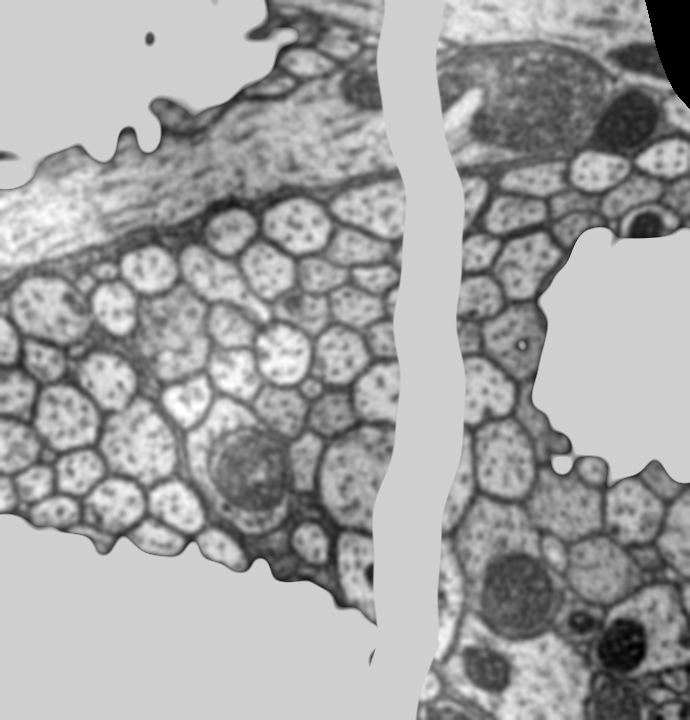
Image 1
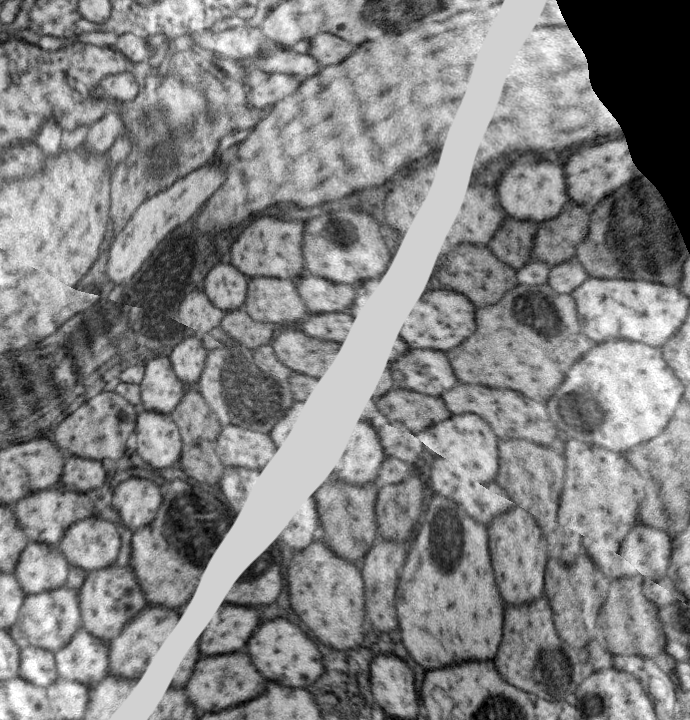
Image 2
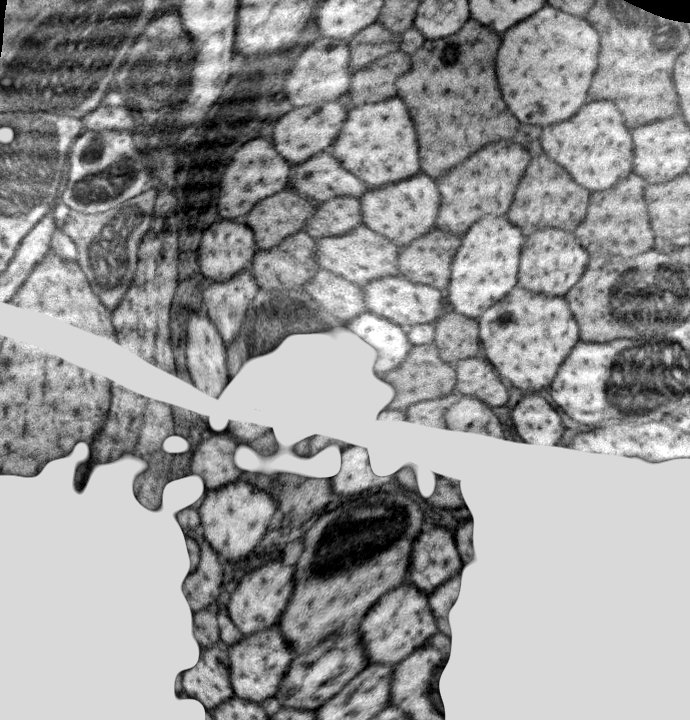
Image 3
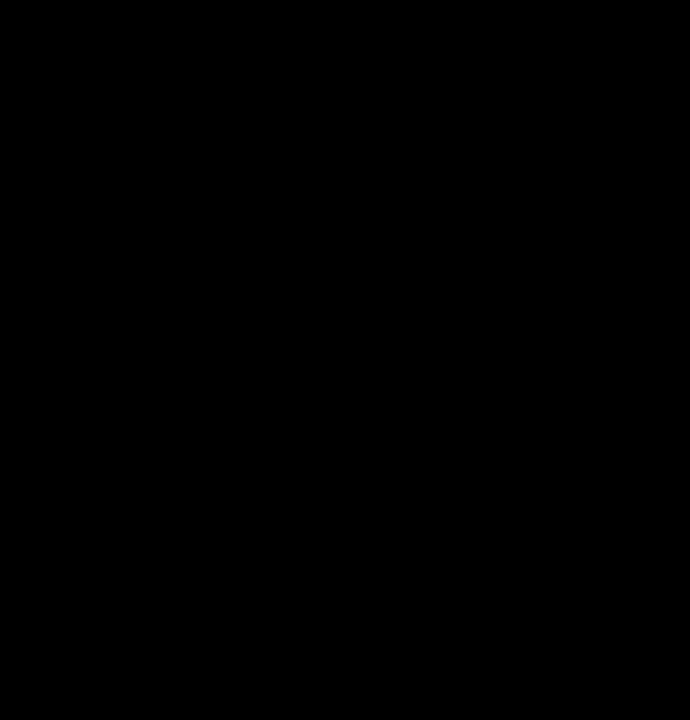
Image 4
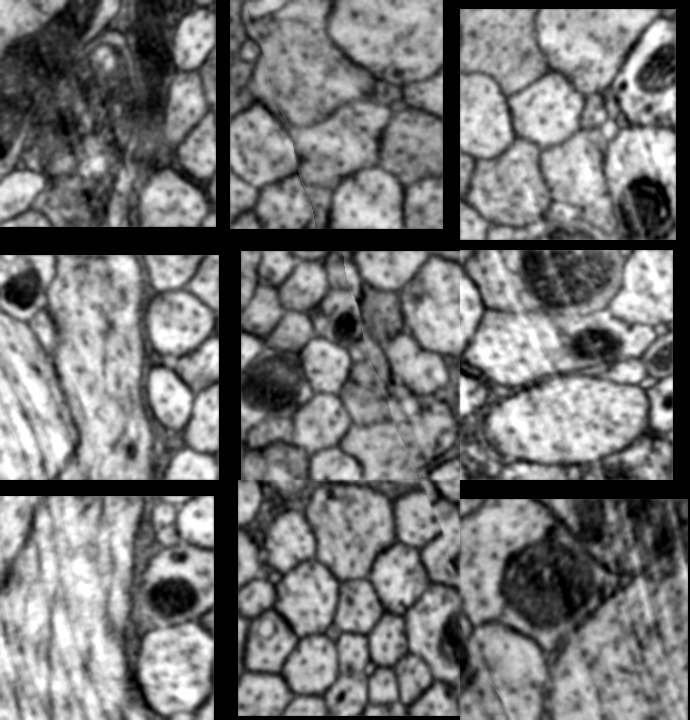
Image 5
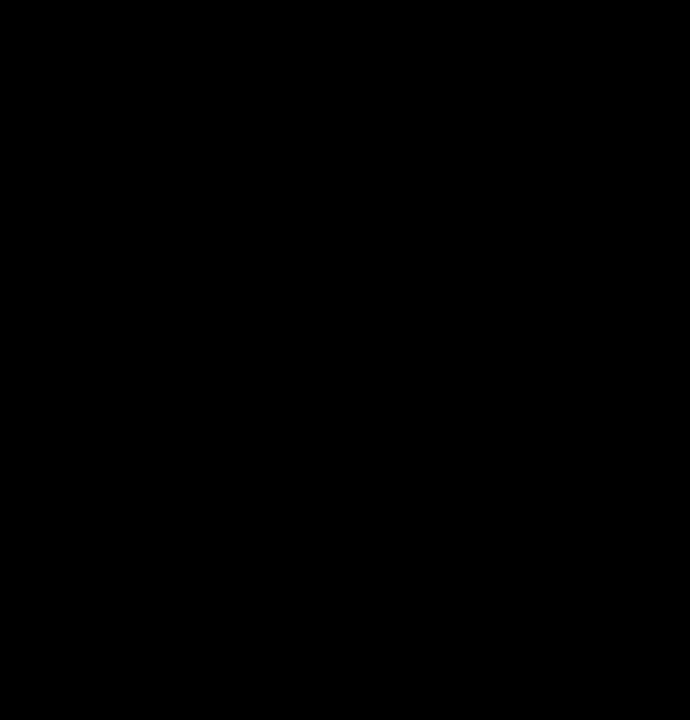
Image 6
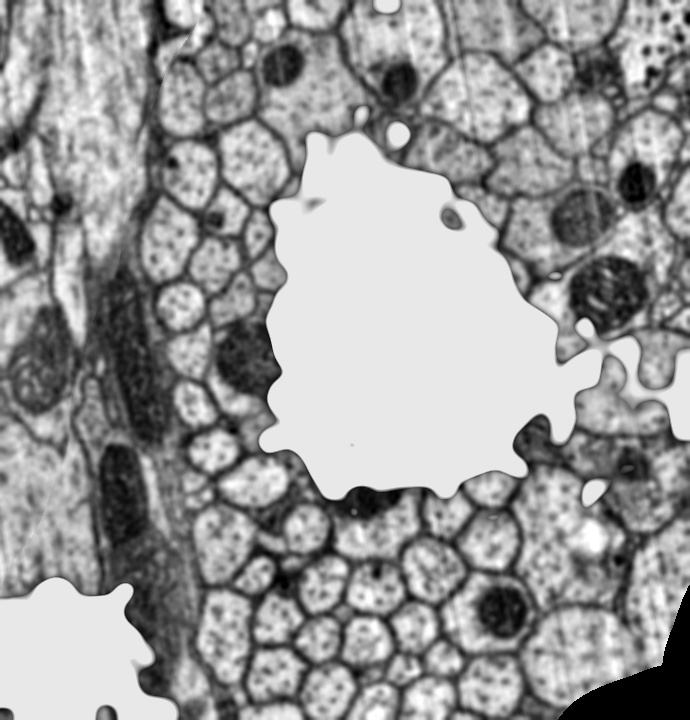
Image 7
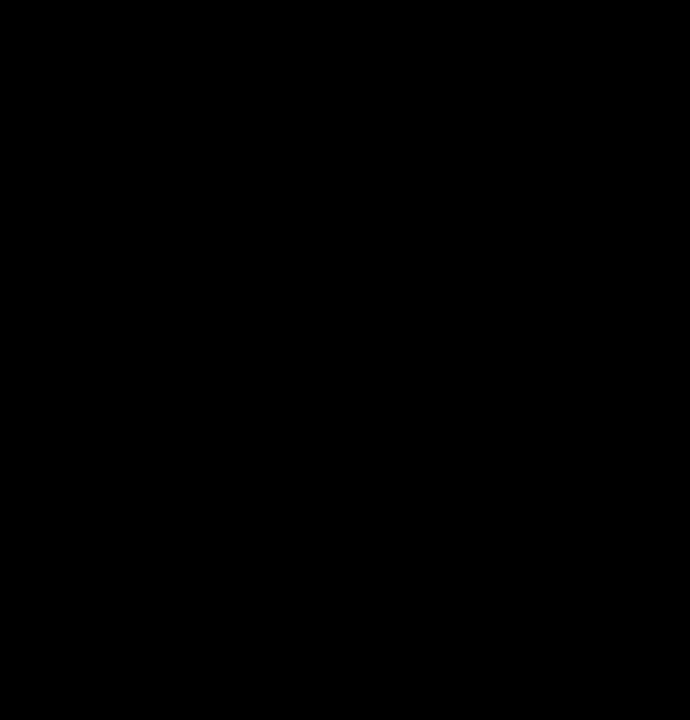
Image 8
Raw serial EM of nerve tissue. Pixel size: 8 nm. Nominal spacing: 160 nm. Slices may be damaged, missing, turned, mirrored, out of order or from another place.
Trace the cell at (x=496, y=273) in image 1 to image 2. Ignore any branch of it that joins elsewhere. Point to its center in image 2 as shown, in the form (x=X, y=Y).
(x=436, y=323)

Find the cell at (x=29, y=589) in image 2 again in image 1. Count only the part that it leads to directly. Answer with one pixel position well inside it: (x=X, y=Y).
(x=6, y=447)

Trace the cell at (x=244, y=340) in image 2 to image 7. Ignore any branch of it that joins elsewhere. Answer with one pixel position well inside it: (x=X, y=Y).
(x=238, y=302)

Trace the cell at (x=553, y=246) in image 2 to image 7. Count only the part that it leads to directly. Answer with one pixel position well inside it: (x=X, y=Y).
(x=233, y=26)

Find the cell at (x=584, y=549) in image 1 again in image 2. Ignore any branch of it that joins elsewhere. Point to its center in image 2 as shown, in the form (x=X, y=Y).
(x=624, y=622)

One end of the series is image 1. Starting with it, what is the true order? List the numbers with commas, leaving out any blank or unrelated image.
1, 5, 3, 7, 2

